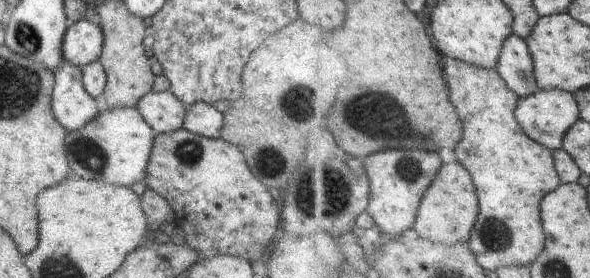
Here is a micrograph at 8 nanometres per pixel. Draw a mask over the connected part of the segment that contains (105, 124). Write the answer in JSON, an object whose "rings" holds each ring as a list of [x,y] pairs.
{"rings":[[[136,108],[105,110],[99,112],[96,118],[87,122],[81,130],[67,134],[67,163],[72,173],[83,180],[125,188],[130,188],[135,183],[145,184],[155,138],[157,134]]]}

